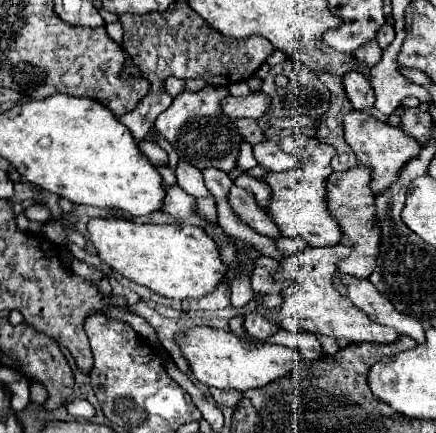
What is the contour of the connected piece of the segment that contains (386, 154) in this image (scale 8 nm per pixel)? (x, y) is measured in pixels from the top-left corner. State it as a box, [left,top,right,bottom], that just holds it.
[344,110,420,194]

